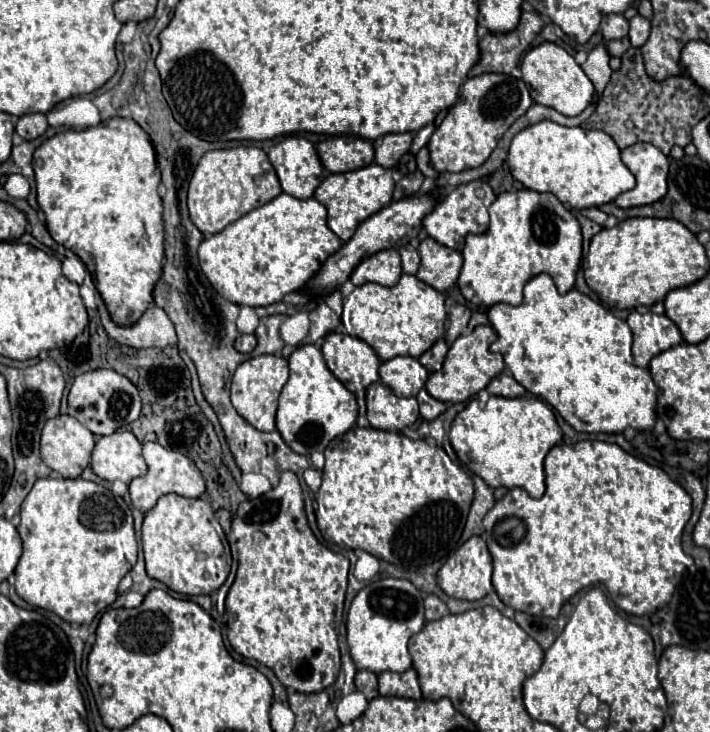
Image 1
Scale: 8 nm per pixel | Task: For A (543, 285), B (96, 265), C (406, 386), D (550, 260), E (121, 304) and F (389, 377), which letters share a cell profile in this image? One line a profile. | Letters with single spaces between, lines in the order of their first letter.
A
B E
C F
D

